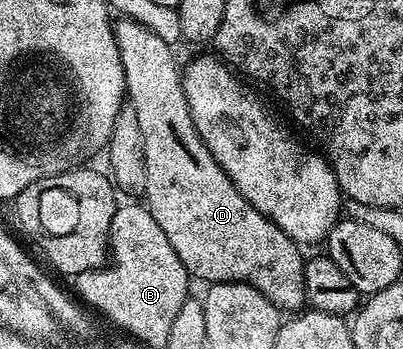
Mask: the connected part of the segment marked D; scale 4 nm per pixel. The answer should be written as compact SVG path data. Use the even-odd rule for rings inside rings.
M123 16L114 22L114 39L120 52L120 64L124 64L126 97L129 105L136 108L136 116L140 116L140 133L144 136L144 164L148 164L144 205L156 220L156 224L164 228L168 244L176 248L176 256L180 256L191 279L198 281L199 278L200 281L206 282L205 284L246 282L264 296L268 296L268 300L272 300L272 304L283 311L301 311L307 305L304 288L306 263L303 251L283 230L276 228L270 218L256 212L256 208L252 208L252 204L248 204L248 200L240 196L236 184L232 184L232 180L224 172L224 168L220 168L212 152L208 152L204 140L200 140L192 124L188 100L182 91L180 66L174 63L172 46L144 24Z

